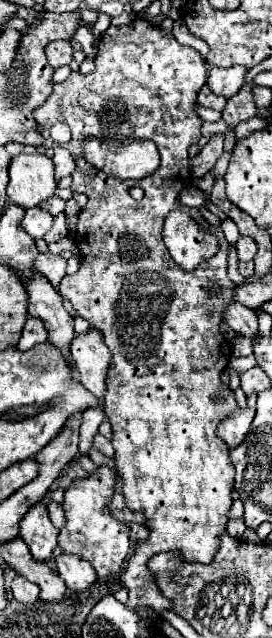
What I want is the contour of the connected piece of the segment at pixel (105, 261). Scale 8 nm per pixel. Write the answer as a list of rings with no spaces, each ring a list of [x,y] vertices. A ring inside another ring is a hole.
[[[137,18],[133,24],[129,26],[111,26],[101,38],[99,38],[99,46],[97,46],[97,56],[95,56],[95,72],[89,74],[89,76],[81,76],[79,72],[71,72],[71,76],[61,82],[61,84],[55,84],[53,86],[53,92],[51,96],[33,112],[37,124],[45,124],[47,128],[51,128],[53,124],[57,122],[63,122],[69,126],[71,130],[71,140],[65,144],[73,156],[75,156],[75,162],[77,162],[77,168],[73,172],[73,184],[71,184],[71,190],[73,192],[83,192],[89,202],[87,206],[81,210],[79,214],[79,222],[77,222],[77,246],[81,250],[81,266],[79,270],[73,274],[73,276],[65,276],[65,280],[61,280],[59,284],[59,294],[63,298],[67,298],[73,306],[73,310],[77,312],[77,316],[85,318],[91,328],[99,330],[101,336],[103,336],[103,342],[107,344],[107,348],[111,350],[113,354],[113,360],[111,360],[111,368],[109,368],[109,376],[107,376],[107,394],[105,394],[105,400],[103,400],[103,410],[105,410],[105,416],[111,420],[111,426],[113,426],[113,448],[115,448],[115,464],[117,464],[117,472],[121,474],[121,490],[123,490],[123,496],[125,496],[125,502],[129,504],[129,510],[135,510],[135,512],[143,512],[145,518],[147,518],[147,528],[151,532],[151,536],[145,540],[145,542],[139,542],[137,544],[137,550],[135,554],[129,558],[127,562],[127,568],[121,576],[121,586],[125,586],[129,590],[129,602],[127,606],[129,608],[137,608],[137,606],[151,606],[155,608],[155,612],[161,612],[165,608],[171,608],[169,606],[169,600],[165,596],[161,596],[157,584],[155,582],[155,576],[149,572],[147,568],[147,562],[153,554],[159,554],[159,552],[165,552],[165,550],[181,550],[181,556],[189,562],[201,562],[201,564],[209,564],[217,552],[217,544],[219,544],[219,534],[225,530],[225,524],[227,524],[227,510],[231,508],[231,492],[233,492],[233,484],[235,484],[235,468],[233,468],[233,462],[229,458],[229,446],[217,438],[215,430],[217,430],[217,424],[233,410],[237,408],[237,402],[235,402],[235,394],[231,390],[227,390],[221,382],[221,372],[227,368],[229,364],[229,358],[231,358],[231,346],[229,346],[229,340],[219,332],[219,322],[221,322],[221,316],[225,314],[227,306],[233,302],[233,282],[227,278],[227,252],[229,252],[229,242],[227,242],[223,230],[221,228],[213,228],[212,226],[197,218],[193,215],[193,218],[197,220],[200,226],[207,230],[219,240],[221,240],[221,250],[215,258],[211,258],[211,266],[197,266],[195,270],[191,272],[185,272],[181,266],[177,266],[171,258],[171,254],[167,252],[165,244],[163,244],[163,238],[161,238],[161,232],[163,232],[163,220],[165,216],[175,210],[175,208],[181,208],[181,200],[179,200],[179,194],[181,190],[189,188],[191,186],[191,170],[189,170],[189,156],[187,156],[187,150],[189,146],[197,144],[197,140],[201,138],[201,124],[203,120],[199,118],[197,114],[197,94],[199,90],[203,88],[203,84],[207,82],[209,74],[207,74],[207,66],[205,66],[205,60],[201,58],[201,54],[189,46],[181,46],[175,36],[165,36],[161,32],[159,26],[153,26],[151,22],[147,20],[141,20]],[[87,136],[97,136],[99,140],[135,140],[135,138],[147,138],[147,140],[153,140],[157,144],[157,150],[161,154],[161,162],[159,162],[159,168],[157,172],[153,172],[151,176],[145,176],[141,180],[119,180],[119,178],[113,178],[113,176],[105,176],[105,172],[101,172],[99,168],[95,168],[93,164],[89,164],[85,160],[85,152],[83,152],[83,142]],[[133,186],[139,186],[145,190],[145,196],[143,200],[133,200],[129,196],[129,188]],[[185,372],[185,382],[177,382],[181,378],[181,374]],[[213,392],[223,392],[225,394],[225,402],[223,404],[215,404],[211,400],[211,394]]]

